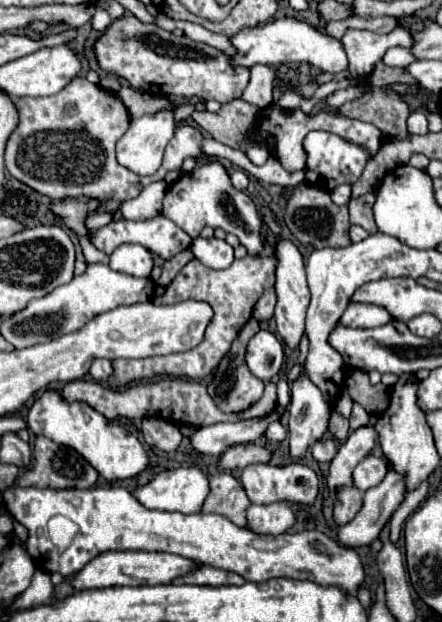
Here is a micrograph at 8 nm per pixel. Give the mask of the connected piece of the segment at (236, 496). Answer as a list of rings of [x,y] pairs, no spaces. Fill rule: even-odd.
[[[230,474],[210,476],[210,494],[202,512],[216,512],[232,520],[236,526],[246,526],[246,510],[250,500],[242,490],[242,484]]]

